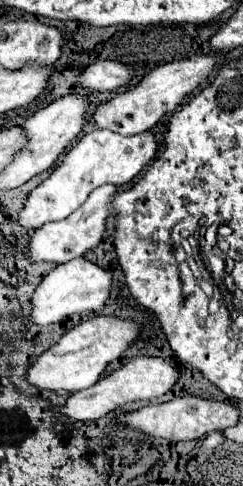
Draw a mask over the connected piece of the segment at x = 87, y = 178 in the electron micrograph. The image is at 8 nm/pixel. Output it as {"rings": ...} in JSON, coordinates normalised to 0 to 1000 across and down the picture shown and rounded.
{"rings":[[[379,267],[337,280],[214,350],[214,358],[156,379],[107,407],[99,432],[74,440],[74,461],[107,473],[148,473],[189,457],[255,453],[346,420],[362,399],[420,379],[527,379],[543,366],[642,321],[650,296],[634,276],[584,272],[560,280],[494,280],[453,267]]]}

